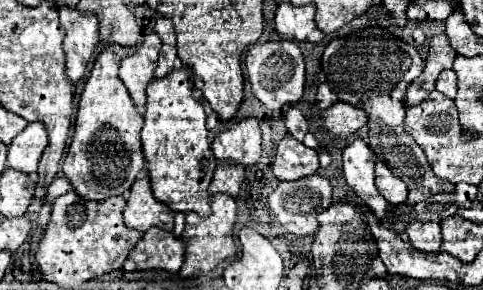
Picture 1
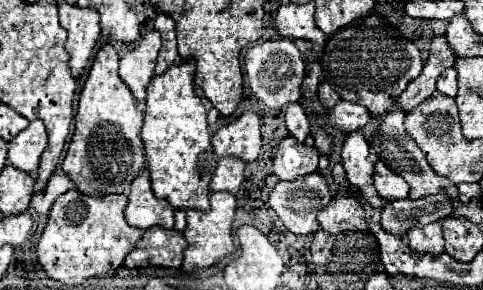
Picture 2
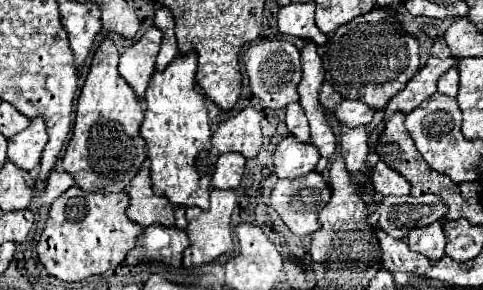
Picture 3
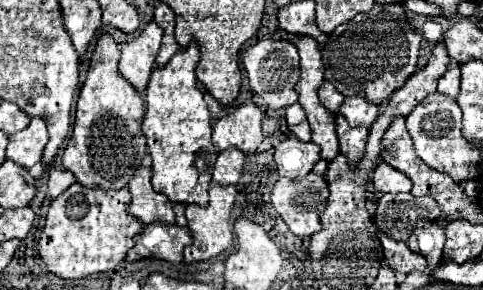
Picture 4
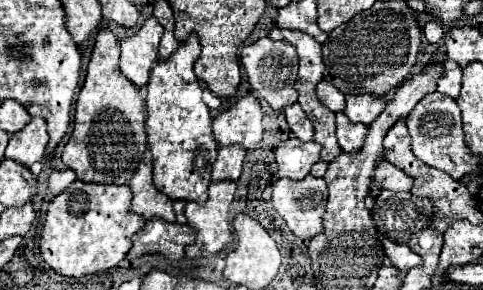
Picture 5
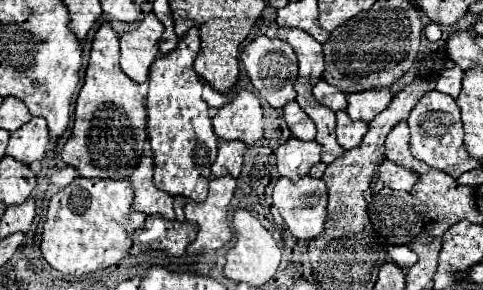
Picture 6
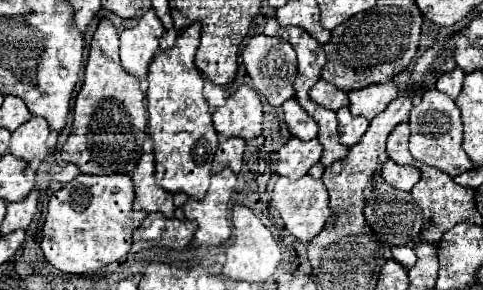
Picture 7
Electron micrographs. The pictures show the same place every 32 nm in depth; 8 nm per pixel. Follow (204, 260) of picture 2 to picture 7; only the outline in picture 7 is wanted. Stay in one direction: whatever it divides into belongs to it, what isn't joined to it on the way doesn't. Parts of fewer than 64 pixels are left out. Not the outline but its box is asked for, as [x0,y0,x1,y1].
[184,168,236,246]

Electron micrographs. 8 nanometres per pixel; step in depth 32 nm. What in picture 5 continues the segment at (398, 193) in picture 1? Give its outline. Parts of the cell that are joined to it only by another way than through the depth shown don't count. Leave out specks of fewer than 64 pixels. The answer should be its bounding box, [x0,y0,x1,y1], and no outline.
[374,160,414,192]

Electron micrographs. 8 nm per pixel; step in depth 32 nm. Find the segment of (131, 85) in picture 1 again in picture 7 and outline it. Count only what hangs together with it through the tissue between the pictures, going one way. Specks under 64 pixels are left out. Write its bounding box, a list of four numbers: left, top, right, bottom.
[120,10,164,80]

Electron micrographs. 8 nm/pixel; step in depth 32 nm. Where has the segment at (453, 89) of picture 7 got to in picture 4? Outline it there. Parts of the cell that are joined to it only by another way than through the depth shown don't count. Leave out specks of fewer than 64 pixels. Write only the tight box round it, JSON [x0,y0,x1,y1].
[438,66,460,98]

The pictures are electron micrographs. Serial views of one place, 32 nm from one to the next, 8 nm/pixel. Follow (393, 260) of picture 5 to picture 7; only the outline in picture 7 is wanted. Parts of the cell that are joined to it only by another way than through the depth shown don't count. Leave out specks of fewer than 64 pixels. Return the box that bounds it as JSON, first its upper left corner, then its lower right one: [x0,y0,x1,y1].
[392,246,416,268]

